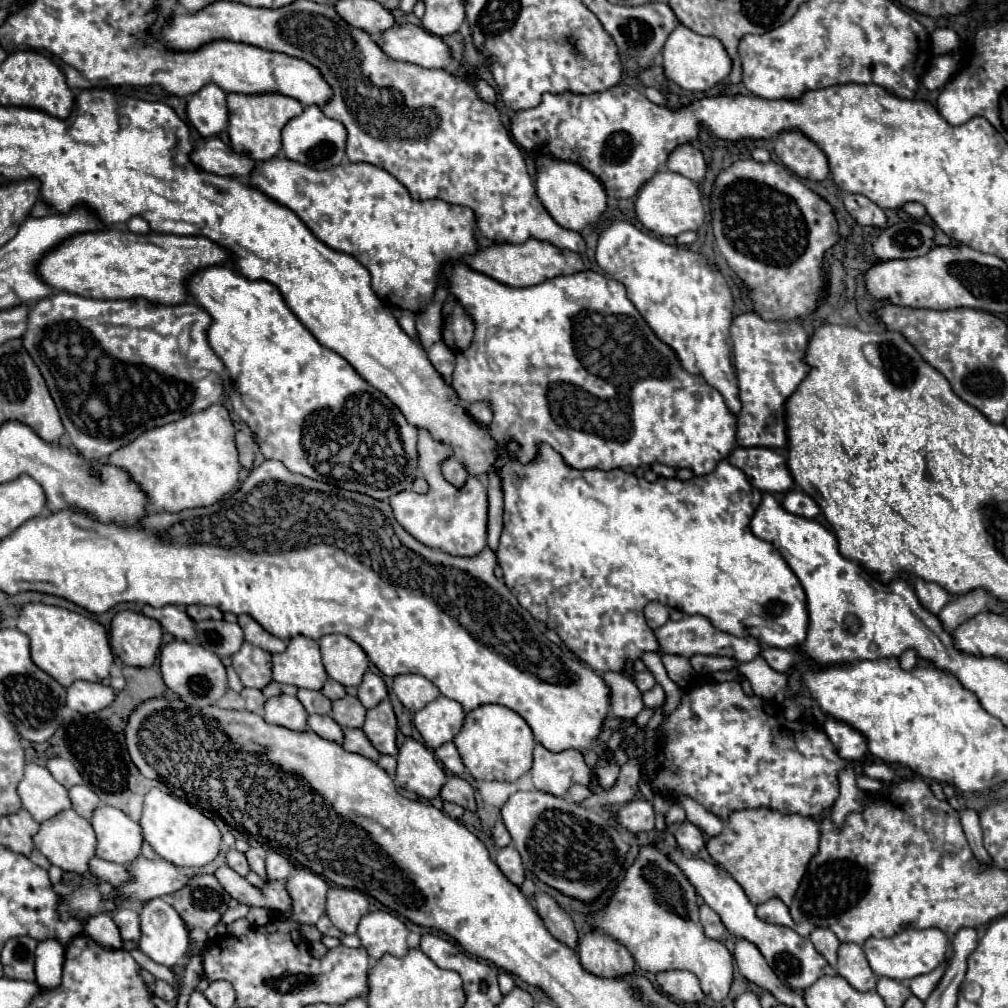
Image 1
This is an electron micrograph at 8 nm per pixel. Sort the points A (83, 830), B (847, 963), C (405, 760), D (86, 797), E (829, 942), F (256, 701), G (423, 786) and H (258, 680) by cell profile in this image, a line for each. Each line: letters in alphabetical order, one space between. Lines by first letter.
A
B
C G
D
E
F
H

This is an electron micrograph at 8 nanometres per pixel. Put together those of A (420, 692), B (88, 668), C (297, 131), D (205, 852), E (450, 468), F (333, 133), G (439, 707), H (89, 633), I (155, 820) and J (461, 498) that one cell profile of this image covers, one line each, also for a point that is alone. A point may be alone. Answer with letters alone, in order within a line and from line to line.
A
B H
C F
D I
E
G
J

